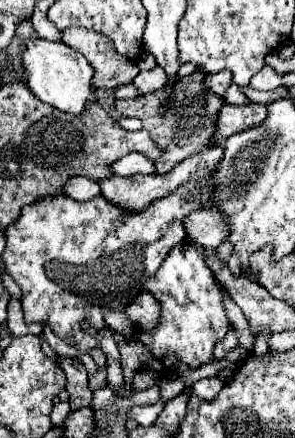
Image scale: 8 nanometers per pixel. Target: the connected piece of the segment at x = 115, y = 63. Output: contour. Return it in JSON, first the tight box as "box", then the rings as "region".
{"box":[62,27,138,89],"region":[[[68,27],[62,31],[62,41],[80,51],[94,69],[94,87],[116,89],[130,83],[138,73],[138,65],[124,55],[118,55],[108,37],[82,27]]]}

